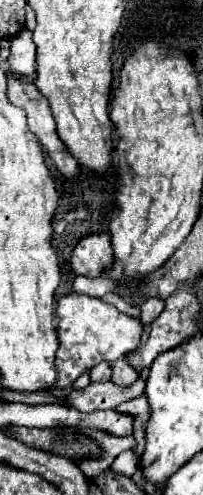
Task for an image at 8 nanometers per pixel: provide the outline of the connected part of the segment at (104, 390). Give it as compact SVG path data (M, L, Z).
M138 378L130 388L118 388L116 384L102 382L102 384L90 384L84 390L72 390L66 396L66 404L80 410L80 412L94 412L94 410L106 410L116 408L118 404L132 400L144 392L144 378Z

